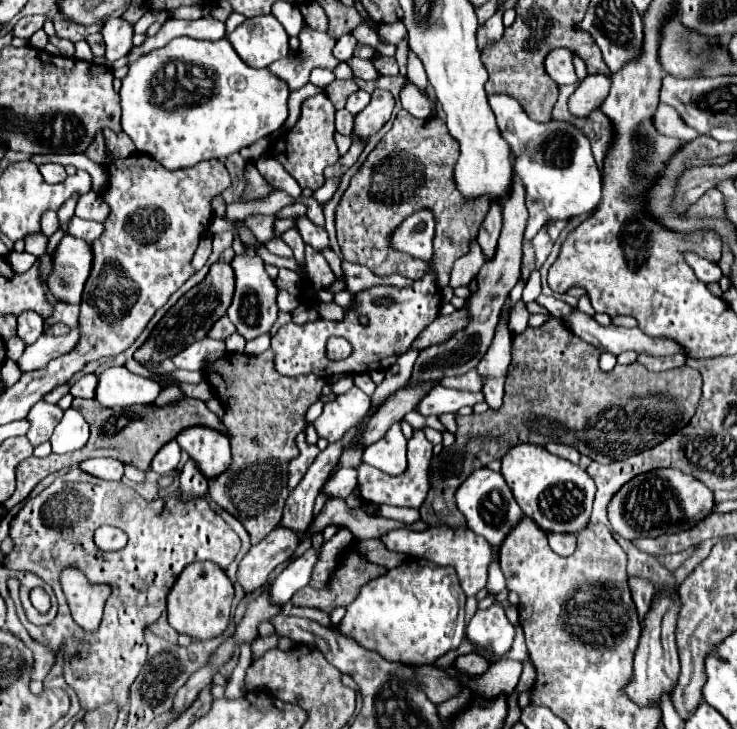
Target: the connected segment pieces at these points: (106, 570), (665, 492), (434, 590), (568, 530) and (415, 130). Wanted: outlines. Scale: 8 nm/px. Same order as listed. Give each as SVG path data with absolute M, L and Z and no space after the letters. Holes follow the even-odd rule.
M78 466L70 468L56 478L44 492L40 492L36 498L30 498L24 502L20 512L14 516L10 522L10 538L14 542L12 552L4 558L4 566L10 570L28 570L40 576L46 584L54 588L54 594L58 598L58 616L48 624L48 626L34 626L26 620L24 610L18 608L18 618L28 630L28 634L40 642L44 648L52 650L56 656L62 658L62 676L66 684L78 694L80 706L84 710L94 710L106 702L116 702L120 708L126 706L130 698L130 686L136 680L140 668L146 662L146 640L144 640L144 630L154 624L164 612L166 612L166 594L172 588L172 582L178 578L178 574L192 562L204 562L212 560L220 564L224 570L230 566L230 562L236 558L240 552L240 538L238 534L210 508L210 504L204 498L192 498L192 500L182 500L178 498L178 488L168 492L162 498L156 498L152 502L146 502L144 498L134 498L134 490L124 486L122 482L106 482L98 480L90 474L84 474L78 470ZM102 524L118 526L126 530L128 534L128 544L118 550L118 552L102 552L94 546L94 530L100 528ZM66 566L78 566L80 570L86 572L90 582L96 584L108 584L112 588L110 598L106 600L103 611L102 624L96 632L86 632L80 628L74 618L70 616L68 604L64 600L58 576L60 570Z
M658 468L652 472L638 474L626 482L608 504L608 520L612 530L626 540L656 538L662 534L682 532L710 514L714 506L712 492L694 476L682 474L674 468Z
M414 558L388 570L384 578L374 578L374 582L362 586L358 598L350 606L346 606L346 616L338 624L338 632L354 638L368 650L382 654L390 662L432 666L440 656L456 650L464 640L464 600L466 594L462 592L458 578L450 566L436 566L430 560Z
M522 444L512 448L502 458L502 476L522 512L546 534L578 534L588 526L596 484L578 464L572 464L560 456L552 456L548 450L544 450L544 446Z
M400 110L392 130L368 154L348 190L336 208L336 236L346 262L362 264L376 276L400 274L410 280L422 278L422 262L406 258L390 250L388 236L406 216L422 206L430 206L438 216L434 238L434 270L438 270L438 286L446 288L456 258L468 252L470 240L478 236L478 228L490 208L490 198L464 198L454 184L454 166L458 160L458 140L446 130L440 116L418 120Z

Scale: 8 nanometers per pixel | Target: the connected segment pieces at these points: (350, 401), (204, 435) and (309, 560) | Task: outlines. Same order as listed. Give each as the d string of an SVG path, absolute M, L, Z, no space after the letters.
M352 386L348 392L324 404L324 412L314 422L318 436L326 438L328 442L340 440L348 428L360 422L360 418L367 414L370 406L371 398L360 388Z
M190 426L176 436L176 442L182 450L190 454L200 466L200 470L214 478L230 466L230 442L228 436L220 430L208 426Z
M322 546L308 548L302 556L294 558L286 566L286 570L274 580L270 596L274 598L276 604L284 606L300 588L308 586L308 582L312 578L312 570L320 558L320 552L322 552Z

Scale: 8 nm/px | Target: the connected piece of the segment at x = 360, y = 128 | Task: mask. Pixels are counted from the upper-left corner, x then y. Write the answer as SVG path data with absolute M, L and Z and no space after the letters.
M374 90L370 104L354 116L354 138L368 140L372 134L376 134L390 118L394 108L394 96L388 90Z

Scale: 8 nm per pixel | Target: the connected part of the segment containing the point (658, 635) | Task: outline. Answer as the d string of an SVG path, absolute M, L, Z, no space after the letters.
M660 594L654 598L654 606L650 614L646 614L642 636L640 636L640 646L636 650L634 658L634 678L630 682L630 688L626 688L626 694L638 702L640 706L650 704L650 702L660 702L660 694L666 690L670 692L672 686L676 686L678 680L678 650L674 642L674 632L676 632L676 614L678 614L678 596L666 596Z

